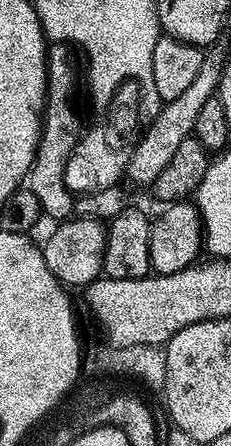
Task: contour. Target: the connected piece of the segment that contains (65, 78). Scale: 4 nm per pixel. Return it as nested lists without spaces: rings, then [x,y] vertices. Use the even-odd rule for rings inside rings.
[[[53,43],[48,46],[49,82],[45,88],[45,112],[41,118],[41,138],[27,178],[27,187],[35,195],[35,199],[39,199],[42,214],[46,218],[54,217],[54,222],[57,223],[74,216],[75,194],[67,187],[65,172],[67,161],[71,159],[71,151],[75,151],[83,132],[76,105],[79,65],[73,62],[73,53],[74,50],[64,43]]]

